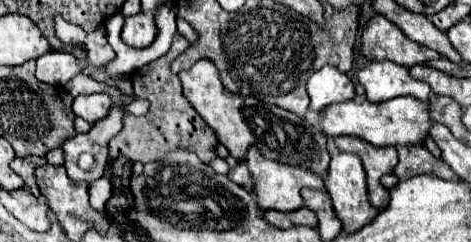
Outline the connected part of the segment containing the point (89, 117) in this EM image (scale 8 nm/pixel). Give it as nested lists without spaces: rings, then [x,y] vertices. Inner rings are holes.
[[[91,93],[91,95],[79,95],[73,101],[73,113],[77,117],[83,117],[89,123],[95,123],[109,115],[113,101],[105,93]]]

